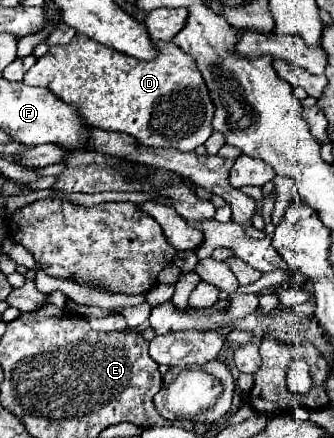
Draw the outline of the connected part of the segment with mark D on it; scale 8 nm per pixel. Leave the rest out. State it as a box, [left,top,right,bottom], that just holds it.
[23,35,215,151]

